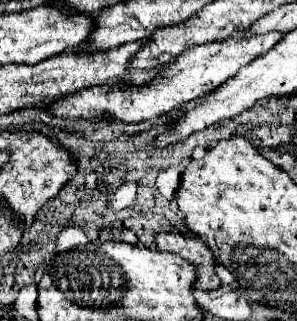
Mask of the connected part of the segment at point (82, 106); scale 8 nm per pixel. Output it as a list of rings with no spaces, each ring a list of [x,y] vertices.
[[[249,29],[237,31],[233,37],[227,37],[225,41],[209,41],[209,45],[197,45],[193,49],[187,49],[181,53],[171,65],[165,67],[161,75],[157,75],[149,85],[113,85],[113,87],[93,87],[83,89],[81,93],[73,93],[65,97],[63,101],[55,101],[49,105],[49,109],[65,119],[93,119],[97,115],[109,115],[123,123],[139,123],[163,113],[169,113],[171,109],[193,101],[201,97],[203,93],[209,93],[217,89],[227,79],[235,77],[241,67],[245,67],[249,61],[255,61],[261,53],[267,53],[279,39],[281,31],[269,31],[265,35],[249,33]]]

